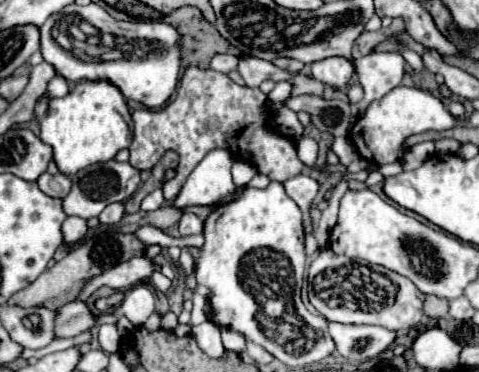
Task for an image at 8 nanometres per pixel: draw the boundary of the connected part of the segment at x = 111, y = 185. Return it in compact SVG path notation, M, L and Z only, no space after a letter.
M115 160L87 166L79 170L75 176L71 176L71 180L73 180L73 188L63 200L63 212L67 216L81 216L81 218L97 216L109 202L125 202L129 196L135 194L141 182L139 170L135 170L129 162L115 162Z

